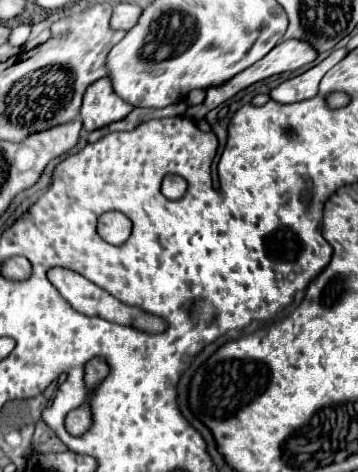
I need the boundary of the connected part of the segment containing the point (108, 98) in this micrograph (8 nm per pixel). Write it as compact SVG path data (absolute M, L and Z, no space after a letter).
M103 77L91 83L83 95L81 107L81 121L85 131L99 129L113 121L125 119L133 111L133 105L125 103L111 85L109 77Z

